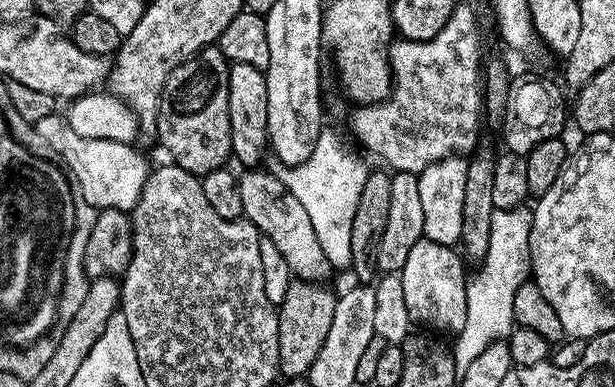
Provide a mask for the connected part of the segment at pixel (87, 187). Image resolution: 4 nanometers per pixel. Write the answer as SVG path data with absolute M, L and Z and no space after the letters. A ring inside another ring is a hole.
M43 120L37 122L36 128L37 134L47 140L48 146L55 148L57 158L61 162L65 161L64 169L71 175L76 189L81 189L80 201L91 204L98 211L115 208L132 212L137 207L139 196L151 173L151 165L136 150L136 145L119 140L95 140L79 136L79 132L73 133L73 136L61 136L61 140L55 144L55 132L45 132Z

